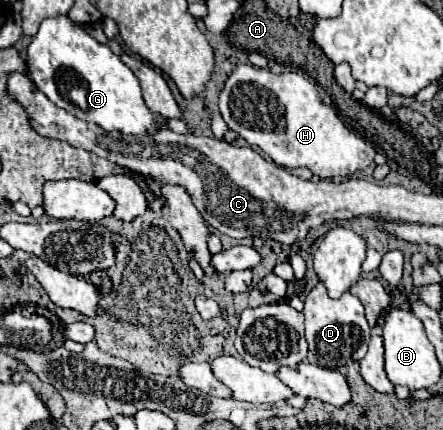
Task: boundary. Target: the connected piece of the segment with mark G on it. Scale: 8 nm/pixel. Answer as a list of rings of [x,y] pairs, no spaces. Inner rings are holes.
[[[69,16],[45,18],[39,32],[27,46],[27,70],[37,88],[59,108],[85,122],[95,122],[105,130],[121,130],[125,134],[153,134],[157,130],[155,116],[143,102],[141,86],[129,66],[111,52],[107,44],[97,42]],[[71,68],[75,78],[67,84],[61,76]]]

